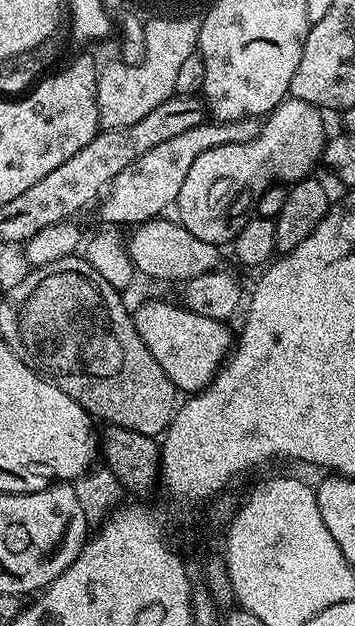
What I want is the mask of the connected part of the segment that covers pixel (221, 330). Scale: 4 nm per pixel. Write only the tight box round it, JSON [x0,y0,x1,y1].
[133,301,233,395]

